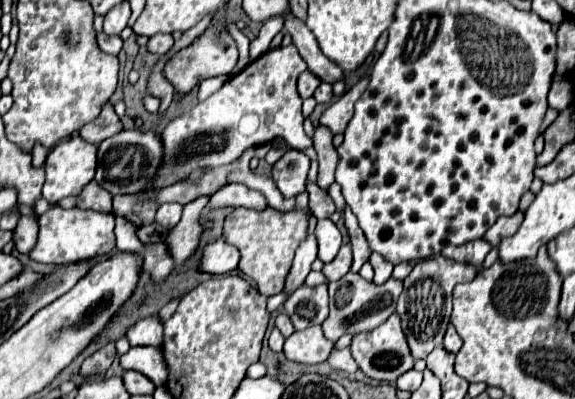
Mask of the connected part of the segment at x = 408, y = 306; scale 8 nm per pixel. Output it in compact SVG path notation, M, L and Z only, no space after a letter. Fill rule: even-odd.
M443 256L419 260L413 266L413 272L405 278L405 288L397 302L397 314L403 324L403 332L407 336L407 344L411 348L413 358L427 358L427 354L443 342L449 316L451 316L451 292L459 282L473 280L477 274L475 266L457 264Z

